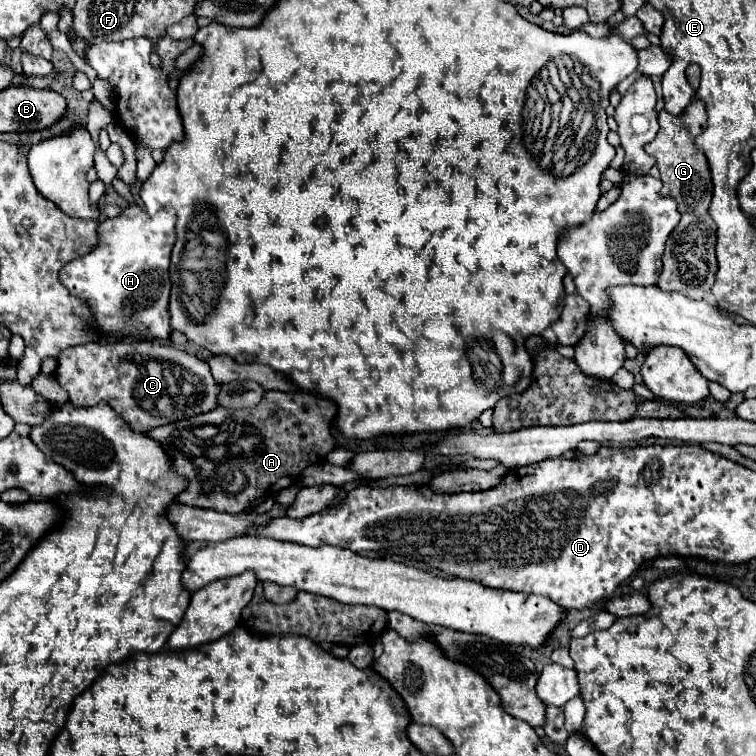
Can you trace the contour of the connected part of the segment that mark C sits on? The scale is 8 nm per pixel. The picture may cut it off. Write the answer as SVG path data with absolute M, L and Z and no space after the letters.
M106 341L78 345L60 353L54 375L68 391L72 405L92 407L104 401L112 405L112 409L126 423L130 423L134 431L142 433L166 423L192 419L218 407L220 383L212 377L208 363L172 345L166 347L148 341Z

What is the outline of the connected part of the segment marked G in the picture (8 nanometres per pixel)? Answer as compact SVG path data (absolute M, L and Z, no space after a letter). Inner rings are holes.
M692 99L688 109L680 115L672 115L668 111L660 111L660 131L652 143L646 145L646 153L656 157L656 165L660 169L662 179L662 195L672 197L678 203L680 213L708 213L712 201L712 177L706 155L696 147L694 139L706 129L706 105L698 99Z

